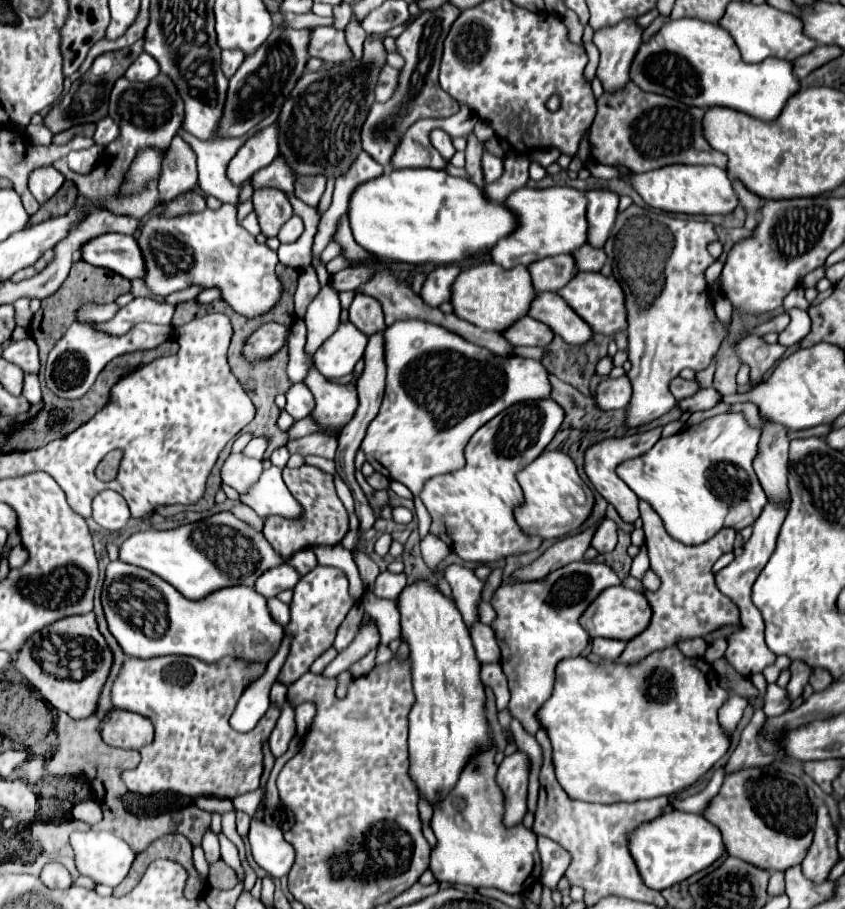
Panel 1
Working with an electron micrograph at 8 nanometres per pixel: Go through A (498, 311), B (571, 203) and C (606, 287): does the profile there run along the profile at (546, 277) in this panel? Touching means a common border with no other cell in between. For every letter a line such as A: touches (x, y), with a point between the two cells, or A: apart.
A: touches (531, 279)
B: touches (548, 256)
C: touches (568, 282)

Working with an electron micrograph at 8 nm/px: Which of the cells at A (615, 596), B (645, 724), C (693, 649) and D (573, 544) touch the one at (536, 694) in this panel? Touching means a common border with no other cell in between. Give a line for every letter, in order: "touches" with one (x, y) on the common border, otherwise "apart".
A: touches (587, 607)
B: touches (552, 688)
C: apart
D: touches (529, 581)

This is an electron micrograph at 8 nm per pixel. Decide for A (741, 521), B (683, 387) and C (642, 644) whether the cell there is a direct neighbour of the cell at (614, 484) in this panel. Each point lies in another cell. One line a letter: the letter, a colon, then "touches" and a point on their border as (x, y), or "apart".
A: touches (628, 460)
B: apart
C: touches (638, 509)

